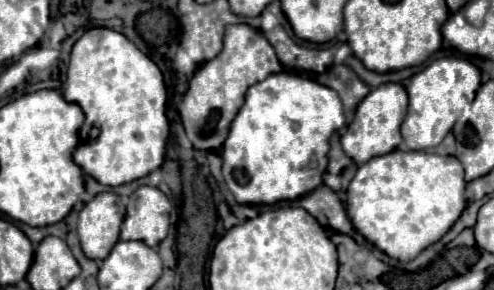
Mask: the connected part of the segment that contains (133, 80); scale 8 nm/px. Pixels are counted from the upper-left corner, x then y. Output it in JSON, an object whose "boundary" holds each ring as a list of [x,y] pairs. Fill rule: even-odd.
{"boundary":[[[93,28],[85,32],[71,50],[63,96],[67,102],[79,104],[85,114],[85,122],[79,132],[79,144],[73,152],[73,160],[85,174],[107,186],[121,186],[155,172],[163,164],[165,142],[169,138],[169,120],[165,116],[167,88],[157,64],[129,38],[109,28]]]}

